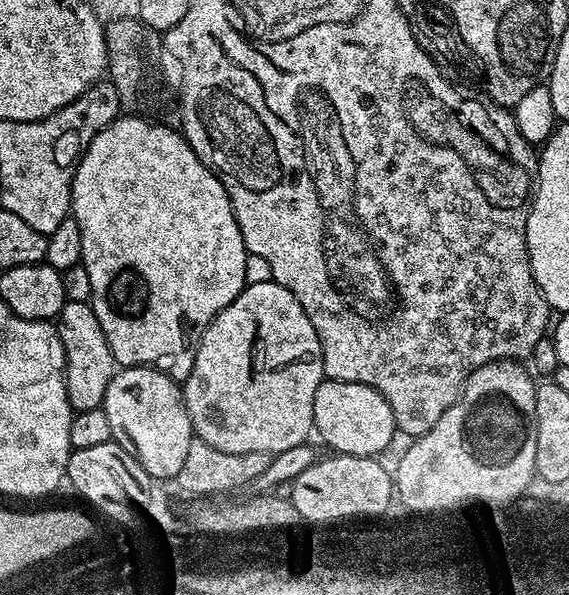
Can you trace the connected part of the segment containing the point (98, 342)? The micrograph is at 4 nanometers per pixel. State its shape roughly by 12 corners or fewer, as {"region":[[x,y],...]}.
{"region":[[88,302],[55,327],[73,411],[101,409],[118,367]]}

